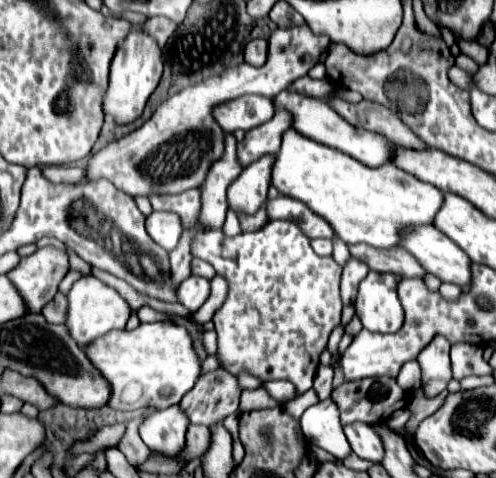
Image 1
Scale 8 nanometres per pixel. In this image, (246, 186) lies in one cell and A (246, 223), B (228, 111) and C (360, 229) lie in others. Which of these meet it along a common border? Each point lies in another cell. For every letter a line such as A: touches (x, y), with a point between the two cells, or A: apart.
A: touches (250, 213)
B: apart
C: touches (271, 169)

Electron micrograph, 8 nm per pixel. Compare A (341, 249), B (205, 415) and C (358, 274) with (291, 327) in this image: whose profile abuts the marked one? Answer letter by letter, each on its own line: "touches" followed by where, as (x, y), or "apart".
A: touches (336, 261)
B: touches (229, 370)
C: touches (340, 285)

